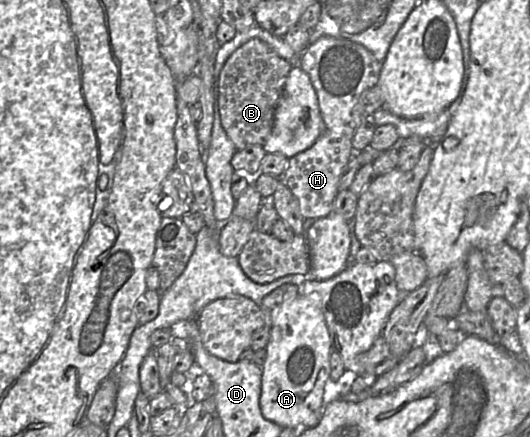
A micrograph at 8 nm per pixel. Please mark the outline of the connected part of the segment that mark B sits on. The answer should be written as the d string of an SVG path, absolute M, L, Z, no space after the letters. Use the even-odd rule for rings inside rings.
M258 38L244 43L225 62L218 80L218 110L221 125L237 150L250 145L263 145L270 136L275 109L293 64L296 63L281 58L269 44Z

